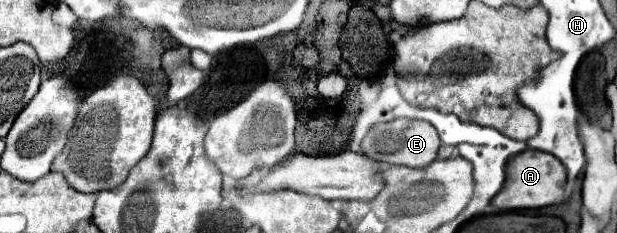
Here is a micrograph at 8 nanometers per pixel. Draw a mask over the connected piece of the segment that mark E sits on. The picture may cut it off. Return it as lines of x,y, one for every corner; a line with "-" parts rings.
394,119
390,123
380,123
380,125
372,127
362,143
362,151
364,151
364,155
368,155
374,161
380,161
384,165
426,167
436,159
440,145
442,145
442,141
438,137
438,131
430,123
414,121
414,119

